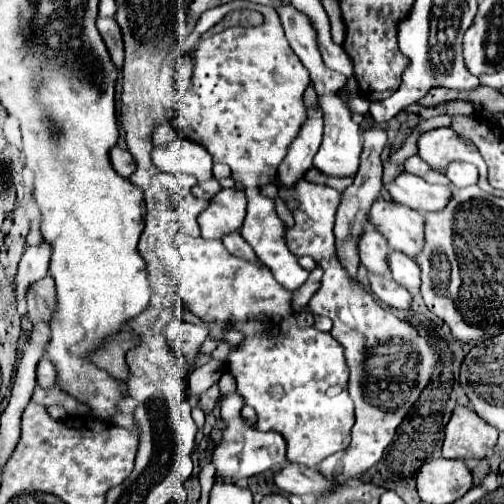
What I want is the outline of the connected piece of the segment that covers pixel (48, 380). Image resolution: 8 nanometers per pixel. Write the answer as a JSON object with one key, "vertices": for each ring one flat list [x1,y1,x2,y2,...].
{"vertices":[[42,359,36,367,36,381,40,387,52,387,56,385,56,369,48,359]]}

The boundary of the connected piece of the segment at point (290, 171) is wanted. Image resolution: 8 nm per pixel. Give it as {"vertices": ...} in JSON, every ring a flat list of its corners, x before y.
{"vertices":[[308,109,308,119,300,135,294,139,294,145,290,145,288,155,278,167,278,181,282,187,294,189,302,175,312,167,312,157,322,141,322,127,324,119,320,109]]}

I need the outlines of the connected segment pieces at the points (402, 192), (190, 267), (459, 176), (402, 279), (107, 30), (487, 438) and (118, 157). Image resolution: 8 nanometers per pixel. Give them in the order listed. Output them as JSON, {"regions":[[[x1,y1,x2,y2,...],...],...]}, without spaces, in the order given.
{"regions":[[[398,175,390,183,390,195,396,203,416,211,442,211,452,197,452,189,446,185,430,185,414,175]],[[176,233,170,243,158,249,166,269,178,285,180,297,188,303,190,313,204,321,226,321,236,331,242,331,246,339,240,347,228,355,226,369,234,373,238,383,238,393,246,399,246,405,254,407,258,413,256,427,260,431,278,431,288,443,288,459,292,463,302,463,308,467,318,467,318,463,348,447,350,429,354,425,354,403,348,397,348,367,344,361,342,345,324,331,314,327,300,329,290,307,292,293,276,283,268,267,238,259,226,251,222,241,208,241,202,237,190,237]],[[452,163,448,167,448,179,454,187,468,187,478,183,478,169,470,163]],[[390,253,388,257,388,263,390,263,390,271,392,271,392,277,394,281,398,281,400,285,404,285,408,291,416,293,420,289,420,269,418,269,418,263,410,257,406,257,404,253]],[[98,17,98,31,110,51,112,61,116,63,116,67,122,67,122,59,124,59,124,43,122,43,122,33,118,29,118,23,114,17]],[[458,405,454,407,452,419,446,425,446,439,444,439,442,455,448,459,482,459,486,457,486,451,496,445,496,441,498,441,498,429,482,421,482,417,478,417,478,413,474,413,470,407]],[[118,145,110,149,110,161,112,161,112,167,116,169,116,173,120,177,124,177,124,179,130,177,134,173,134,169,136,169,136,163,134,163,132,155,126,149,120,149]]]}

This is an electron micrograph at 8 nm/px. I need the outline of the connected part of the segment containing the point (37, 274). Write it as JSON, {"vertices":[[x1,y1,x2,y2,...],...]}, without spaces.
{"vertices":[[42,241,40,245,30,245,24,255,22,261,18,265,18,275,16,275,16,295,24,295,26,289,36,281,42,279,48,273,48,265,50,265,50,243]]}

